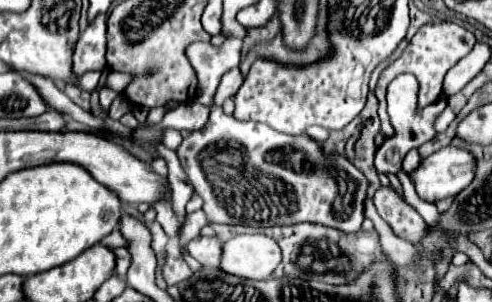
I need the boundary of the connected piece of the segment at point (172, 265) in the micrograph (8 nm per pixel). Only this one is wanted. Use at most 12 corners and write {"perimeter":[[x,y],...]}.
{"perimeter":[[165,257],[161,275],[167,285],[189,279],[183,257]]}

